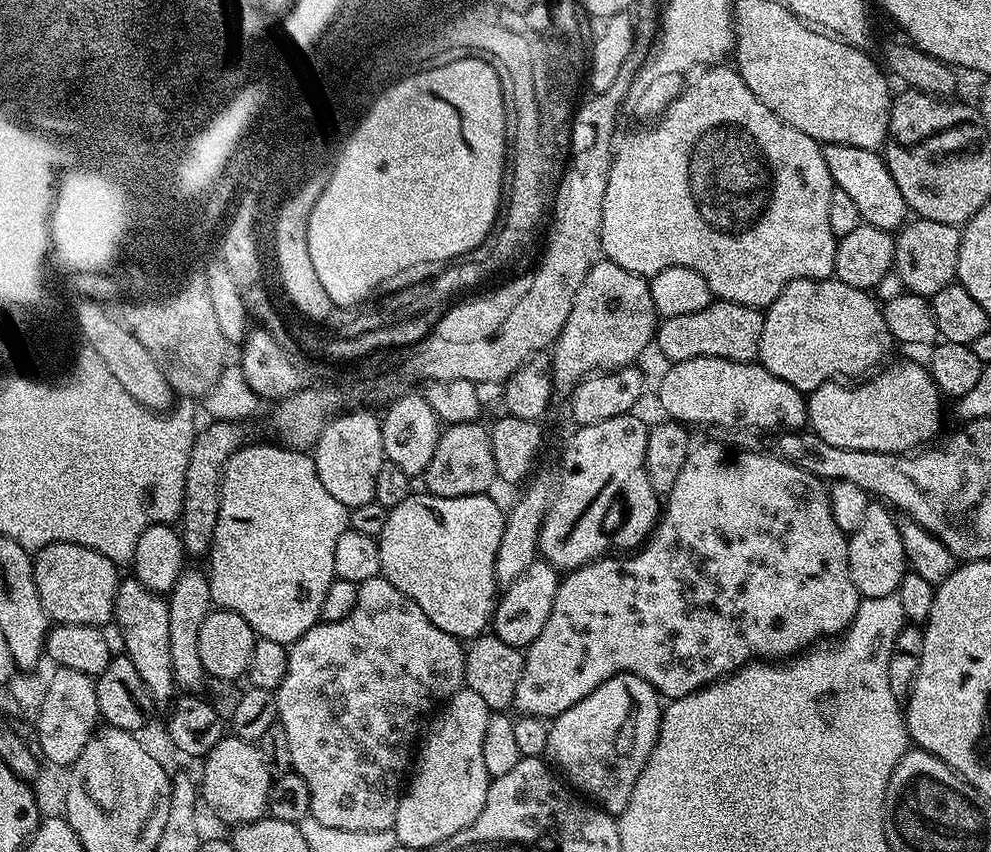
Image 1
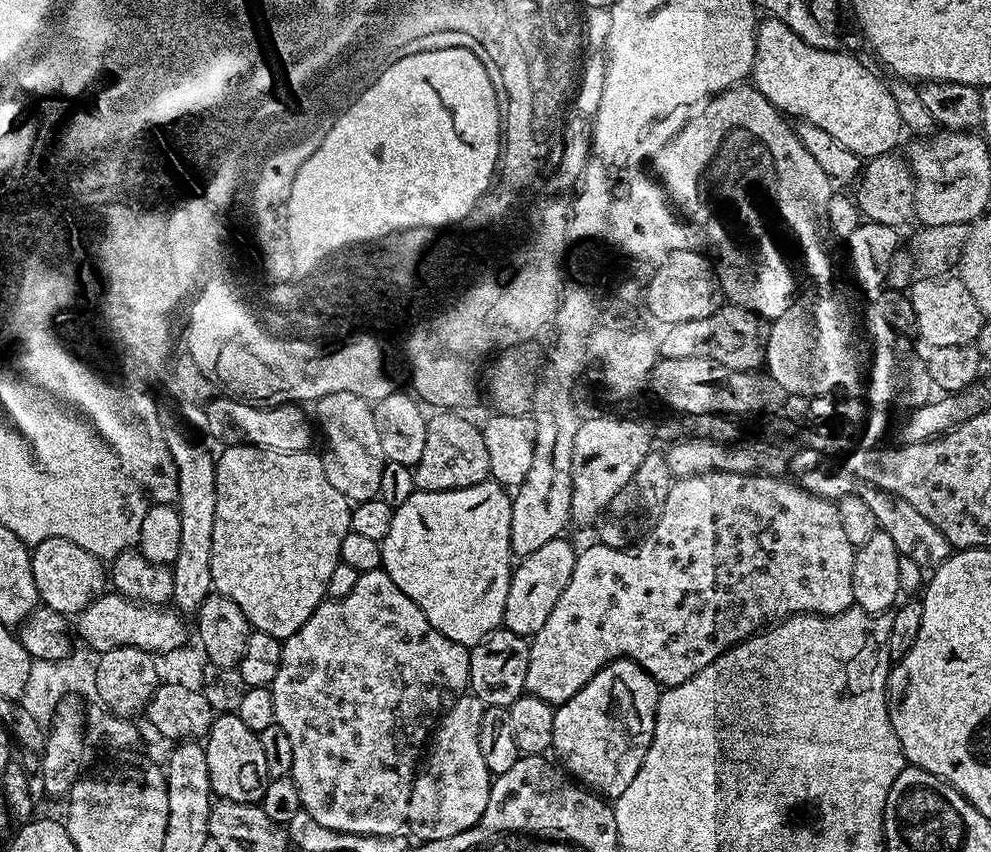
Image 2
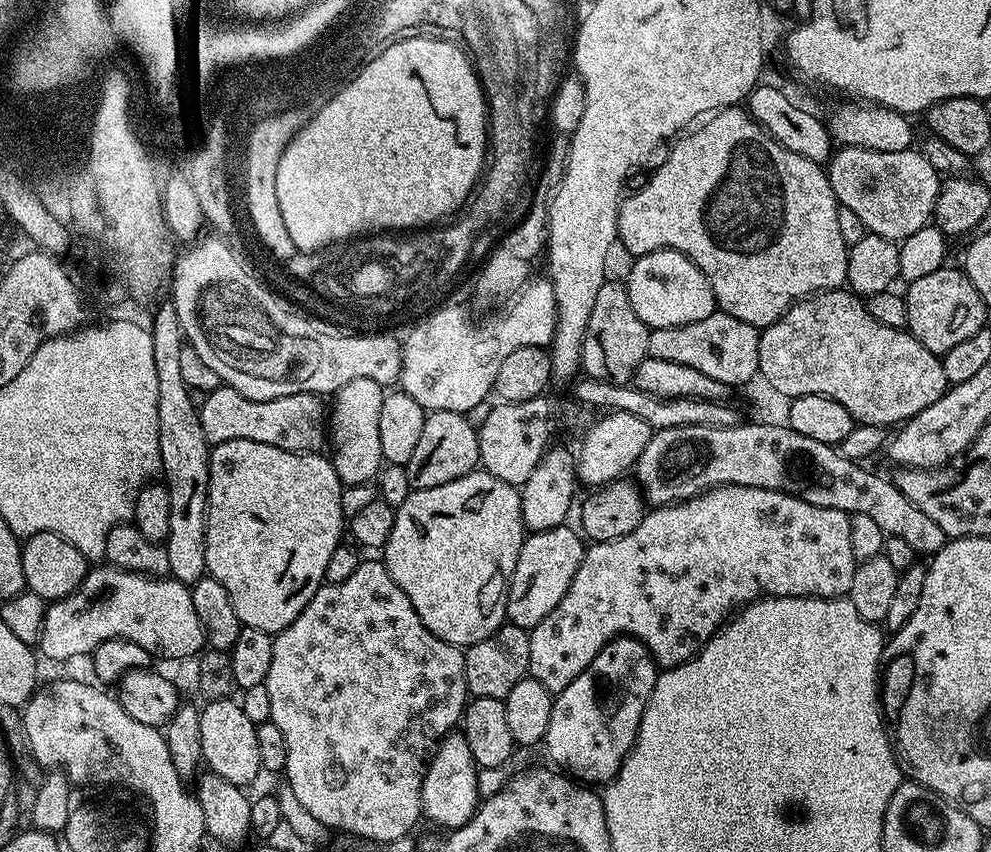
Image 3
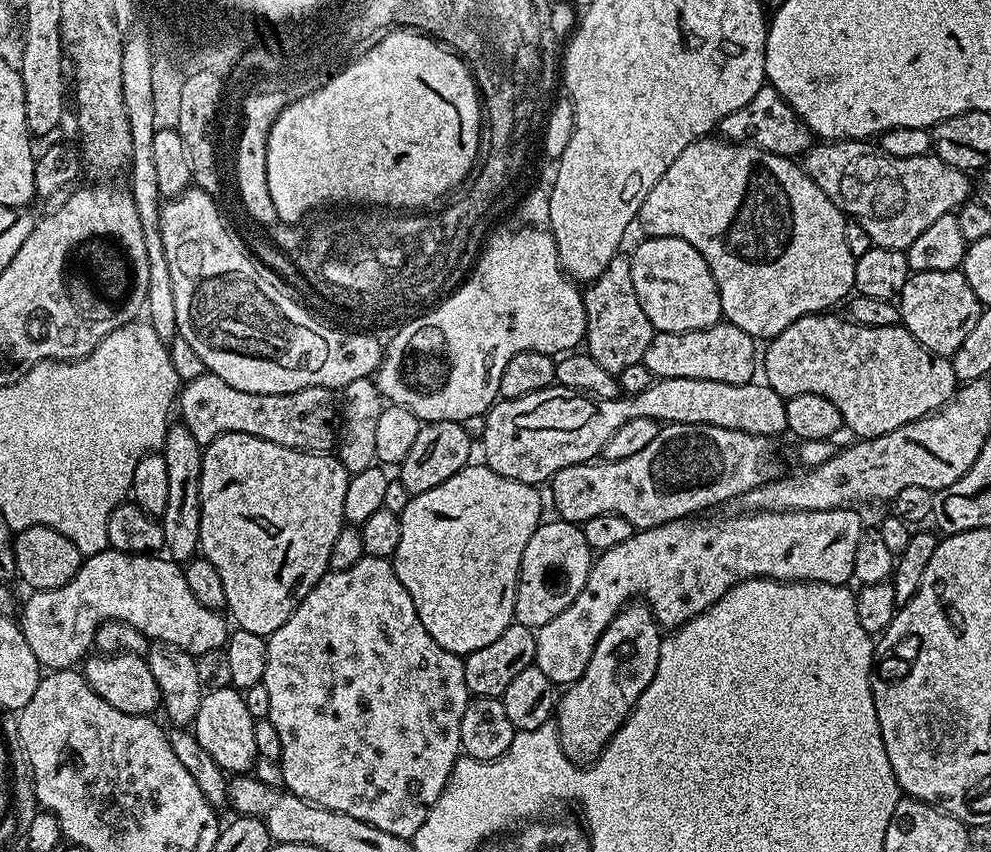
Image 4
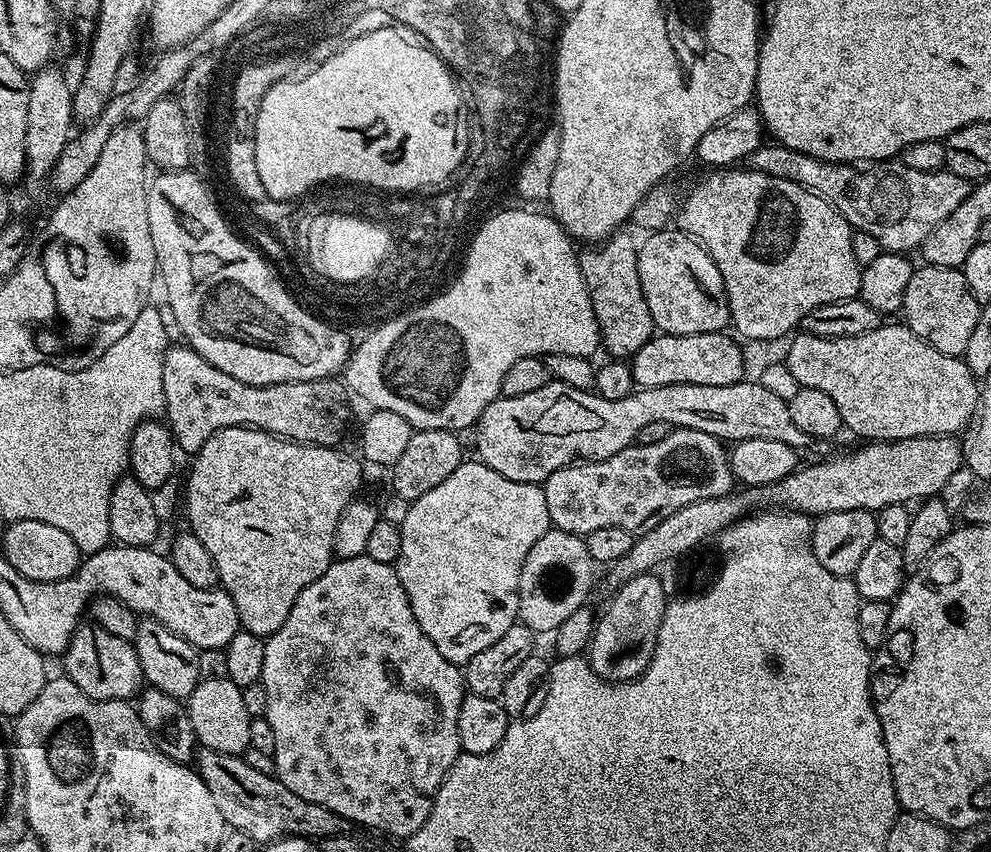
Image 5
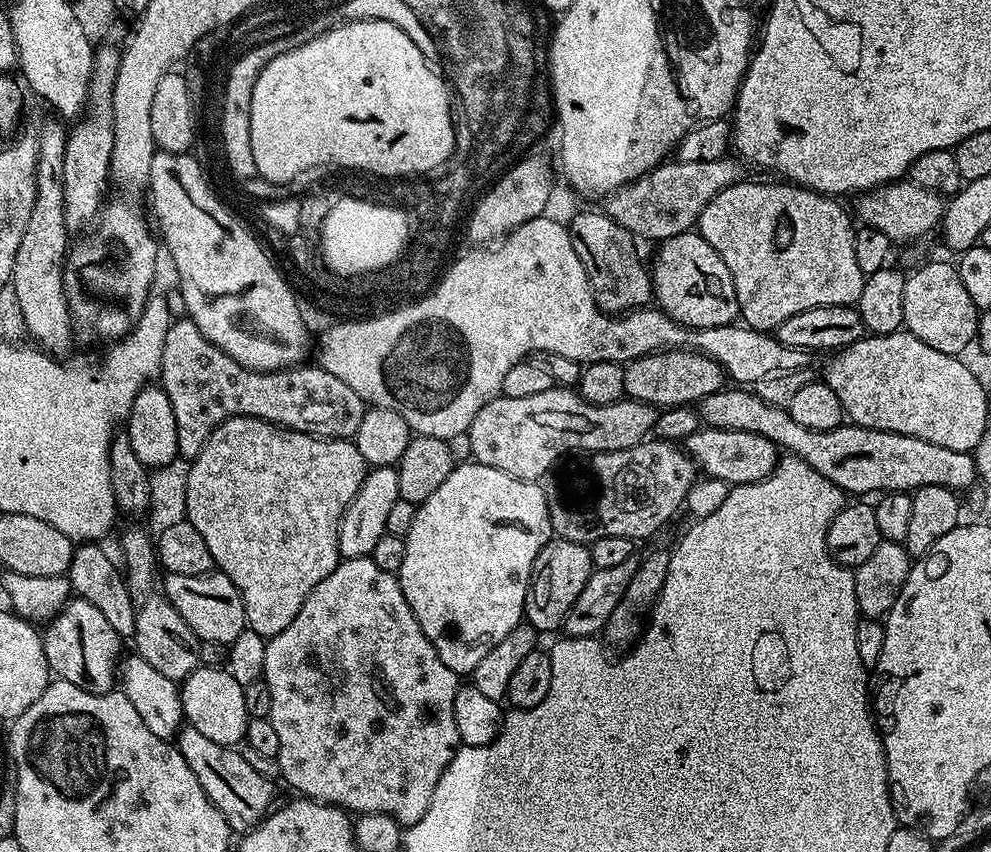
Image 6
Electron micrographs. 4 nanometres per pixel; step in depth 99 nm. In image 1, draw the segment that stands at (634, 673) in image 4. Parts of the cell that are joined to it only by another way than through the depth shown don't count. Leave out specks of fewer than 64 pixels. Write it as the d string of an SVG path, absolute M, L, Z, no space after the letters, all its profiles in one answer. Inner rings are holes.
M629 672L618 674L551 721L547 759L577 793L619 817L656 745L662 727L660 703L661 697L650 682Z

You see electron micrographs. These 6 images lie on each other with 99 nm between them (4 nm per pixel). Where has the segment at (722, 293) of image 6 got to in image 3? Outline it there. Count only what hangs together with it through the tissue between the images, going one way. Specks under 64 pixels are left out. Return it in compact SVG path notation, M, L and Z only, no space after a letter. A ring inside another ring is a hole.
M663 248L645 256L637 256L631 263L632 269L626 277L630 306L634 306L634 314L642 318L649 330L702 322L702 318L710 318L710 314L717 311L718 297L706 274L702 274L695 262L682 253Z

